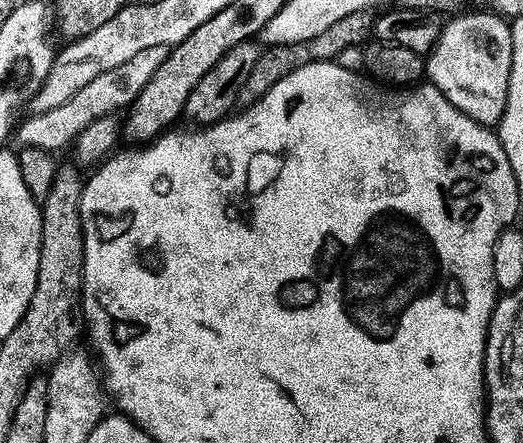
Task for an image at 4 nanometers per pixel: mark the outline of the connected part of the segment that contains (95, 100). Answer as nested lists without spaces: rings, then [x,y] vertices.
[[[164,46],[141,49],[136,56],[130,57],[124,64],[119,64],[116,68],[111,68],[108,72],[103,72],[96,79],[89,81],[84,88],[70,96],[58,108],[30,114],[24,122],[17,123],[16,138],[18,134],[19,147],[47,152],[59,152],[58,150],[64,149],[65,146],[67,149],[73,143],[74,137],[92,120],[129,108],[160,64],[164,62],[167,53],[167,47]]]

